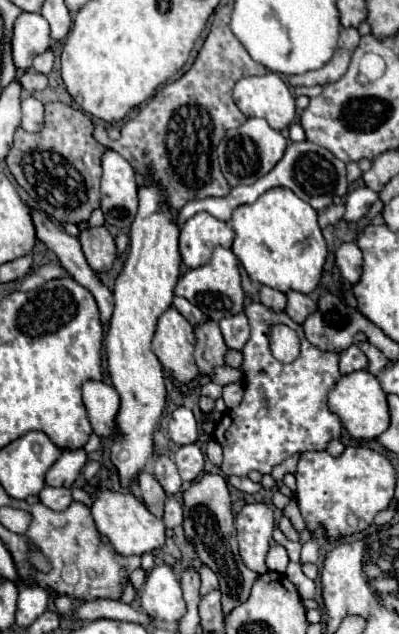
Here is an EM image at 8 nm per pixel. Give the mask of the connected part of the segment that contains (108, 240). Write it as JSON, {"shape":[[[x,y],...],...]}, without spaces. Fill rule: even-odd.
{"shape":[[[89,228],[79,234],[79,242],[83,246],[83,254],[87,258],[87,264],[93,272],[109,272],[113,266],[113,260],[117,256],[115,240],[109,234],[107,228]]]}

